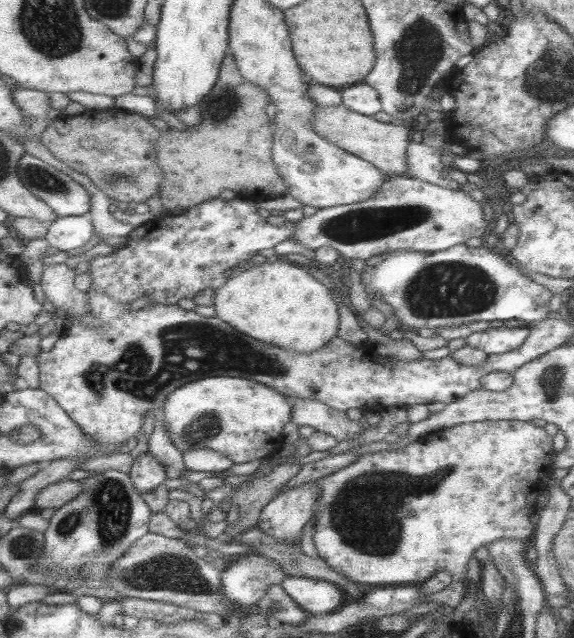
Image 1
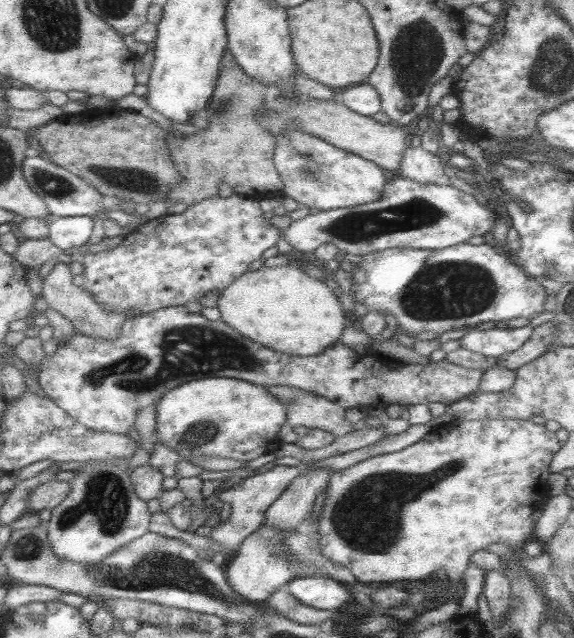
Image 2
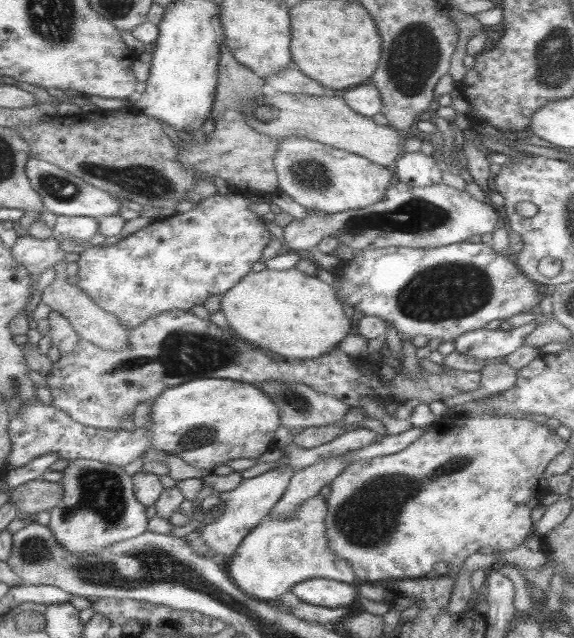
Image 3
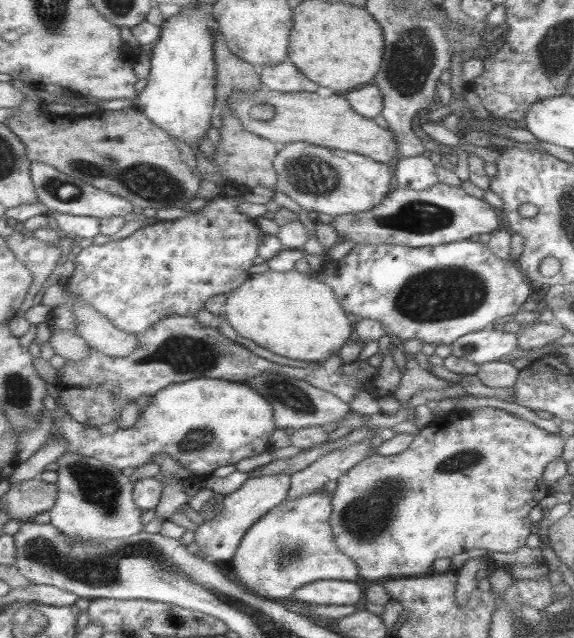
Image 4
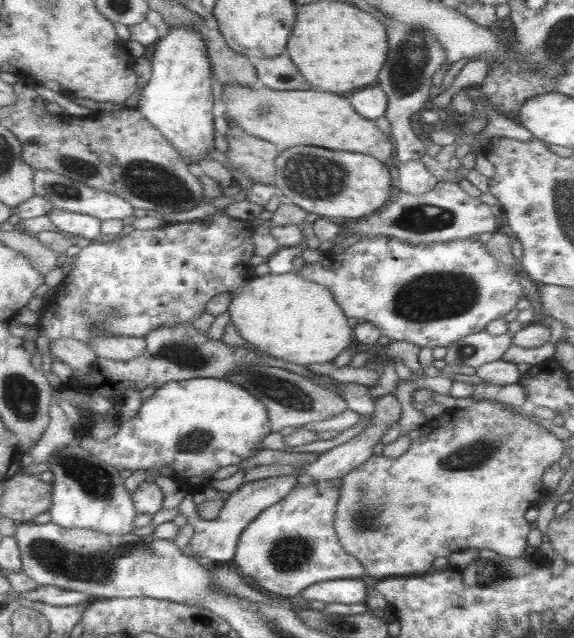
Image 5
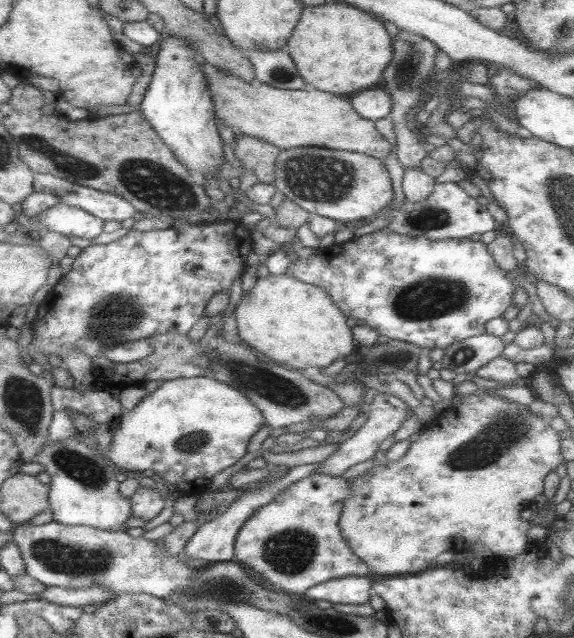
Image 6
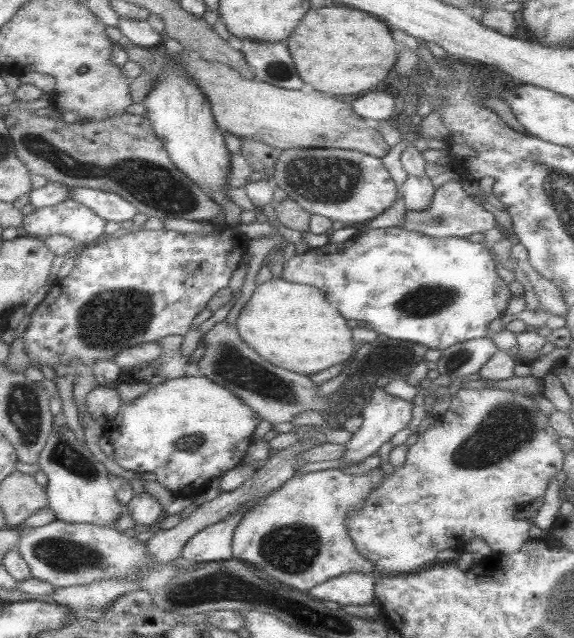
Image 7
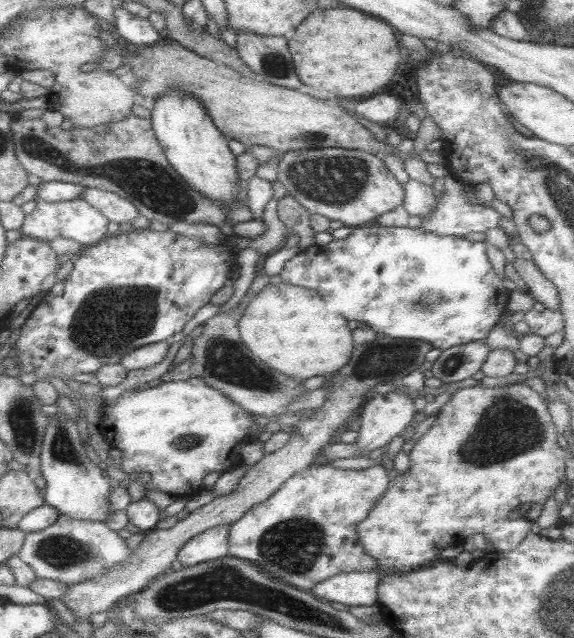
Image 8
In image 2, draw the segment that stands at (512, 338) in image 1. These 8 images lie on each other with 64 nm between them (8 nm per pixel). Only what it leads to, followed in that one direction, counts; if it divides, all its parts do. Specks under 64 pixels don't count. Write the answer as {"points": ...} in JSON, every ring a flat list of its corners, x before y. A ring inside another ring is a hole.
{"points":[[533,323,512,329,494,326,489,330,469,330,458,339,459,347,496,359,517,350,529,338,532,327]]}

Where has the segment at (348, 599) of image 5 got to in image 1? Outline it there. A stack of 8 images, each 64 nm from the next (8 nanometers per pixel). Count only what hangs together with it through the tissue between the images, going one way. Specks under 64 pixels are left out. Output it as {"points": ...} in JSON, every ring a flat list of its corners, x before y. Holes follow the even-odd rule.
{"points":[[285,576,279,585,303,612,311,615,330,613,343,601,343,592,325,580]]}

